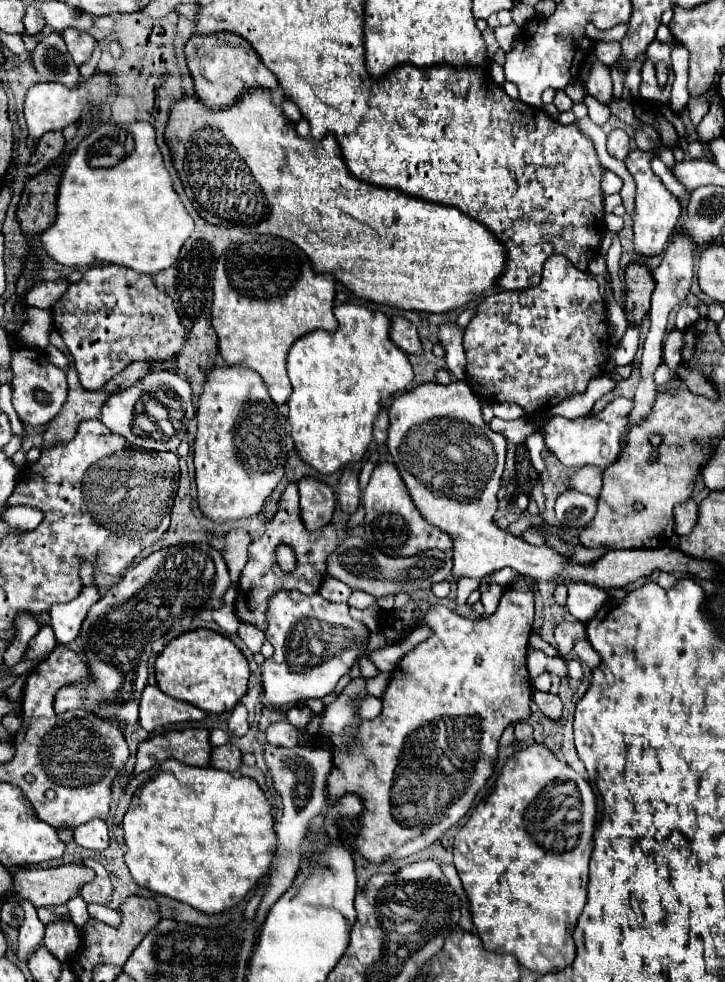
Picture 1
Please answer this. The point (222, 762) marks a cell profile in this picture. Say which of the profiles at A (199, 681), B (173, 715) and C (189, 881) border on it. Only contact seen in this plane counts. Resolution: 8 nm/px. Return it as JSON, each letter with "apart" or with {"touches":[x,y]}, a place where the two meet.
{"A":"apart","B":"apart","C":{"touches":[222,770]}}

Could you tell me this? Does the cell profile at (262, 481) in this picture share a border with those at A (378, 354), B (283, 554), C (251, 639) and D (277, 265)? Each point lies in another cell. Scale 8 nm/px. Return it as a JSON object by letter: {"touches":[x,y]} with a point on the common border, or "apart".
{"A":{"touches":[287,422]},"B":"apart","C":"apart","D":{"touches":[262,381]}}

